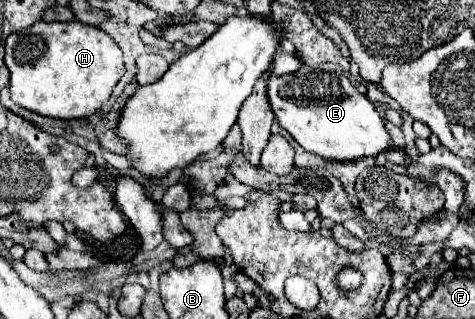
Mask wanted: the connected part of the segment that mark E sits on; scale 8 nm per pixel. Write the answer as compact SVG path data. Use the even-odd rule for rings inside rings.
M327 62L325 66L319 68L309 68L301 66L297 72L287 74L287 76L271 76L269 80L269 102L273 106L273 112L279 120L279 124L311 154L317 154L325 160L335 160L335 162L357 162L361 158L373 158L381 152L389 152L393 148L393 140L385 128L383 116L375 110L373 102L359 92L351 80L343 74L343 68L339 64Z

